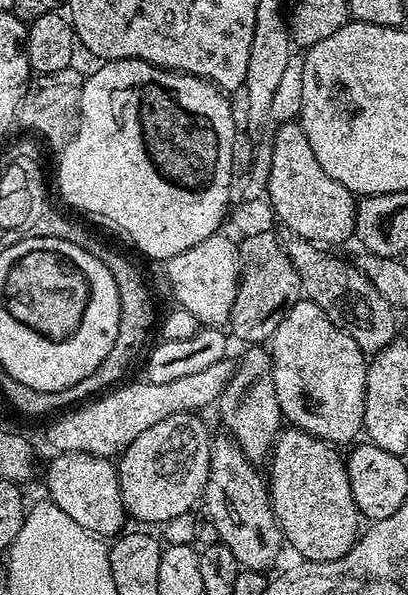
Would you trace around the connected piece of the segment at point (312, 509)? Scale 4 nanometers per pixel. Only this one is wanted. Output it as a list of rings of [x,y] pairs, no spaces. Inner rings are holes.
[[[287,426],[275,440],[275,447],[269,453],[271,476],[269,475],[269,491],[271,505],[279,528],[283,532],[284,541],[300,552],[303,560],[336,560],[349,550],[361,535],[361,517],[359,508],[353,498],[353,490],[349,486],[349,474],[344,457],[339,457],[340,449],[326,440],[317,438],[303,429]]]

